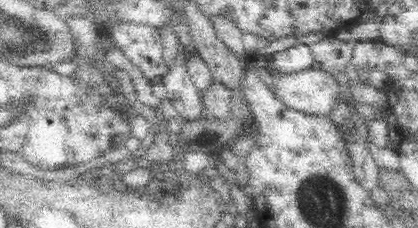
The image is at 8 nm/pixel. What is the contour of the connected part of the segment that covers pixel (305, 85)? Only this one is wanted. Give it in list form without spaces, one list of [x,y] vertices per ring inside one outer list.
[[[314,66],[286,73],[286,105],[304,113],[329,115],[342,87],[331,73]]]

